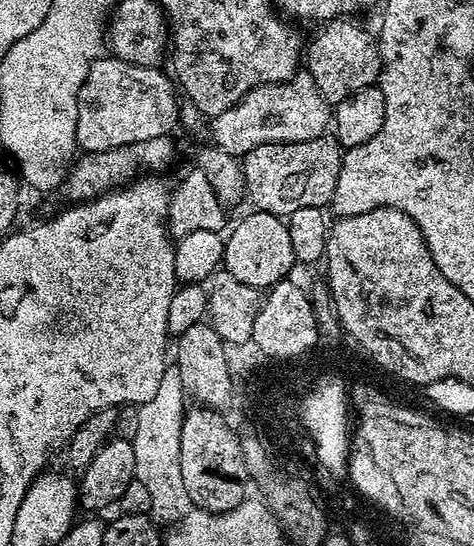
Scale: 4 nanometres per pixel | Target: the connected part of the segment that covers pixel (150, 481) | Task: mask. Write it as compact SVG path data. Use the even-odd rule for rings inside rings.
M177 367L164 371L162 385L150 402L139 405L139 429L132 440L135 456L136 480L149 491L151 517L160 524L171 526L194 510L190 494L183 485L181 472L181 422L186 411L186 391Z

